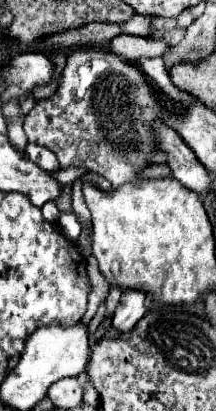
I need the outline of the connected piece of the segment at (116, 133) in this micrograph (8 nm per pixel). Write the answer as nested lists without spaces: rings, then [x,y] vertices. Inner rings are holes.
[[[80,48],[68,54],[58,90],[28,112],[24,132],[30,142],[50,148],[62,168],[84,166],[108,178],[116,188],[132,182],[136,170],[148,166],[146,160],[156,150],[154,134],[148,132],[150,122],[166,116],[174,112],[158,104],[146,76],[136,66],[100,48]]]

